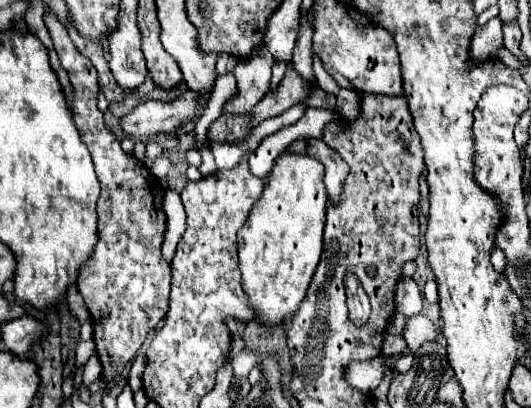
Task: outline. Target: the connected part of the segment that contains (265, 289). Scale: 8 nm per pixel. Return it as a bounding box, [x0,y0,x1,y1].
[238,152,328,330]

